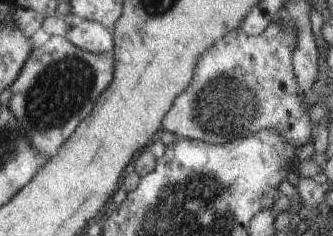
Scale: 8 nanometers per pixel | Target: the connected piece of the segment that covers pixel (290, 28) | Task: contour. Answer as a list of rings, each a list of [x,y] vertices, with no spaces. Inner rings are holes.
[[[287,17],[279,23],[272,23],[258,36],[248,36],[240,26],[228,31],[222,39],[214,41],[196,61],[194,76],[190,85],[178,95],[170,111],[162,119],[162,130],[173,133],[182,140],[199,140],[210,145],[224,145],[236,139],[246,139],[262,129],[274,129],[294,149],[309,142],[312,123],[304,109],[303,97],[294,75],[292,55],[296,50],[297,29],[294,21]]]

